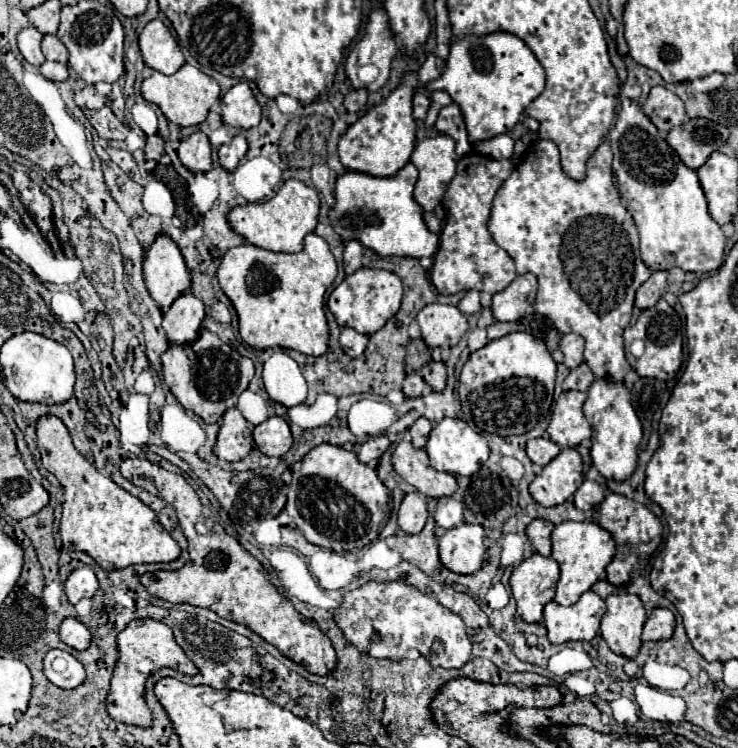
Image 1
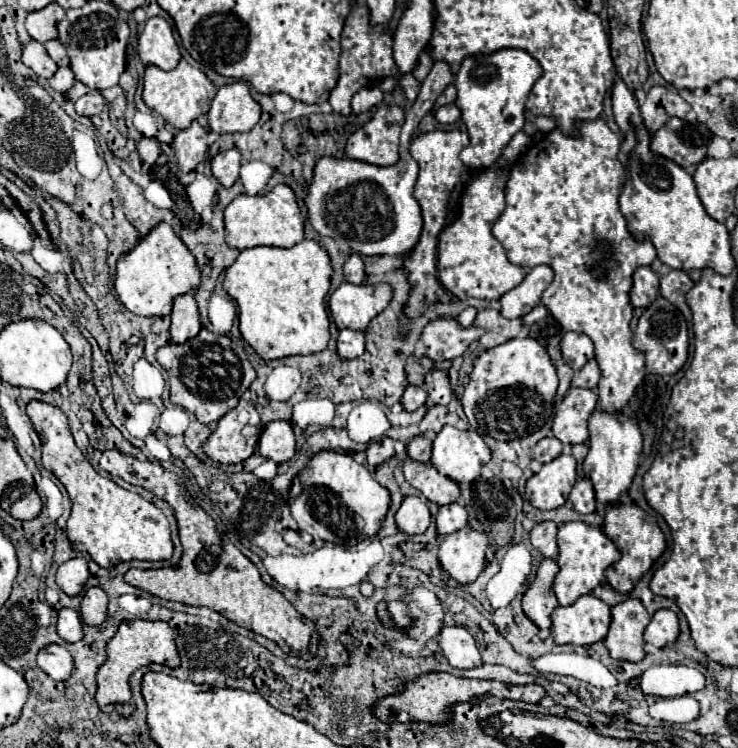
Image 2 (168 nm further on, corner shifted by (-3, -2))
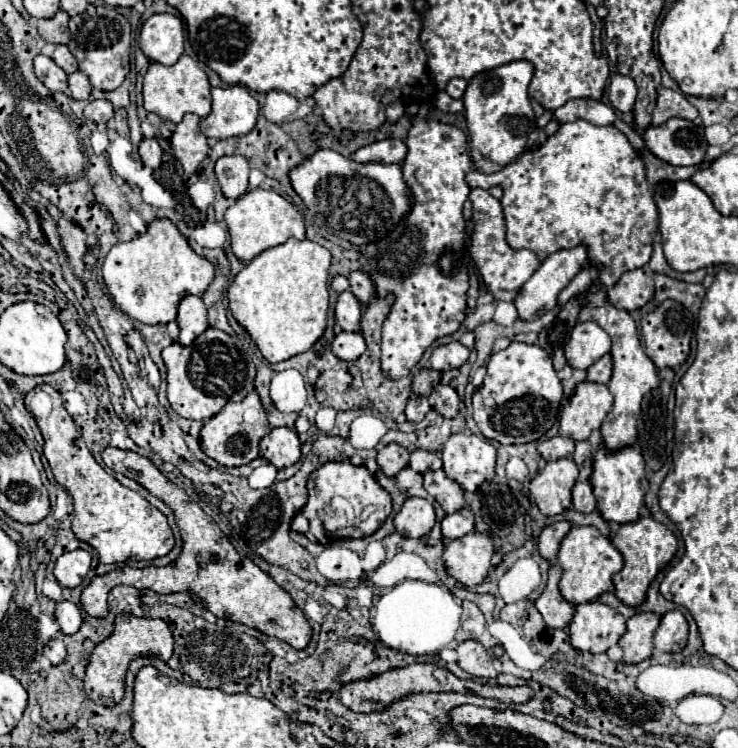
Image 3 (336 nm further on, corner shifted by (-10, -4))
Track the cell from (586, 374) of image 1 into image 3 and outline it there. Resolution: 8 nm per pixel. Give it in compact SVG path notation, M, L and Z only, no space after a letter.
M606 353L602 359L598 359L594 365L588 367L588 381L608 383L610 377L612 377L612 355Z

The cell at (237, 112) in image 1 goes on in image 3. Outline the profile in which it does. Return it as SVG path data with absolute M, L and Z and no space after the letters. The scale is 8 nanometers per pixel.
M244 85L214 87L212 111L200 119L200 131L208 139L228 139L246 135L254 129L258 117L258 101Z

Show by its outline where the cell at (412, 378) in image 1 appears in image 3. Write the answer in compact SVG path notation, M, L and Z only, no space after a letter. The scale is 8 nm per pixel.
M410 397L404 413L408 421L422 421L428 411L430 411L430 405L426 397Z

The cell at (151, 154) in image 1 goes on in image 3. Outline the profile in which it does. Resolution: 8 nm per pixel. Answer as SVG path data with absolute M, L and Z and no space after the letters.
M142 139L140 147L140 157L142 157L142 163L150 169L158 169L160 163L162 163L162 147L158 145L156 139Z

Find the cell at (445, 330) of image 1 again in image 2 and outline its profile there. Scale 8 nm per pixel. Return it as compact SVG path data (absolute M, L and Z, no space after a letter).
M443 317L433 319L421 333L421 341L425 343L425 355L433 361L439 359L455 359L467 351L467 347L484 334L483 329L471 325L461 327L457 319Z

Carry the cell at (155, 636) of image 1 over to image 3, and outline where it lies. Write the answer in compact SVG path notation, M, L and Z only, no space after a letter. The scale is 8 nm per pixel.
M120 613L114 619L114 633L98 643L94 647L94 653L90 653L90 661L86 665L86 677L84 677L84 691L86 695L96 703L96 705L106 705L106 701L110 703L120 703L120 699L124 697L124 677L126 677L126 669L128 663L136 657L158 657L168 661L172 657L172 647L174 647L174 639L170 633L170 627L166 625L166 621L162 619L144 619L144 617L134 617L130 613Z

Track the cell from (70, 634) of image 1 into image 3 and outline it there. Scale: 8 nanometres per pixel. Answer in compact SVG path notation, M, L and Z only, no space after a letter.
M60 601L60 603L56 603L54 615L56 615L56 623L60 625L60 631L66 633L66 635L76 633L80 629L80 625L82 625L80 607L74 605L72 601Z

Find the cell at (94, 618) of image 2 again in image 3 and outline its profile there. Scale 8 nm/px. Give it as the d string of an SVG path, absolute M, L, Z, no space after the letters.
M106 447L102 453L102 461L116 473L122 473L134 481L140 481L142 487L146 487L154 497L162 499L172 511L174 521L182 535L182 553L180 557L166 565L166 567L148 567L148 569L134 569L134 567L122 567L106 575L96 575L82 591L80 603L82 609L90 617L106 617L108 615L108 593L116 585L132 585L138 589L152 589L156 593L168 595L168 593L188 593L196 603L200 603L204 609L208 609L212 615L230 619L236 623L244 623L248 627L254 627L266 635L272 635L276 639L282 639L290 643L296 649L304 649L310 641L312 629L308 625L308 619L304 613L294 605L292 597L274 583L274 579L264 573L258 565L254 565L248 557L240 557L228 537L220 531L220 527L200 509L196 501L192 501L186 491L170 483L150 459L124 449Z

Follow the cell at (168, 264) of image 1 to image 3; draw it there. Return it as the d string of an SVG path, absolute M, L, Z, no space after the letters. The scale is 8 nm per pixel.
M154 219L148 225L146 233L134 237L132 241L116 243L108 251L108 255L102 263L102 277L104 277L104 285L106 285L108 293L114 299L114 305L122 313L126 313L128 317L132 317L144 325L166 325L176 319L176 309L184 295L202 295L208 289L210 281L214 279L214 265L208 259L204 259L192 251L192 247L184 239L184 235L178 231L178 227L170 219Z

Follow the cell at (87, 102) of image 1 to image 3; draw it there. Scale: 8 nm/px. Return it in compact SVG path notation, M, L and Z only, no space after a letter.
M96 99L96 101L90 101L88 107L84 109L84 117L88 121L94 121L94 123L106 123L110 117L114 115L114 109L112 109L112 103L106 101L106 99Z

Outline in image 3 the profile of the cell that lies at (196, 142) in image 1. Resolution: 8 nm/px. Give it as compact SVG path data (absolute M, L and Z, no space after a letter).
M186 113L170 137L172 153L188 175L200 167L200 163L208 157L210 151L208 139L198 129L198 121L200 121L198 115Z

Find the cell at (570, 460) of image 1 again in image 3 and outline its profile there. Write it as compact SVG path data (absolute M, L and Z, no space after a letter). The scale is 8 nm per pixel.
M570 457L546 463L530 481L528 491L544 515L560 515L572 505L572 487L578 479L578 467Z

